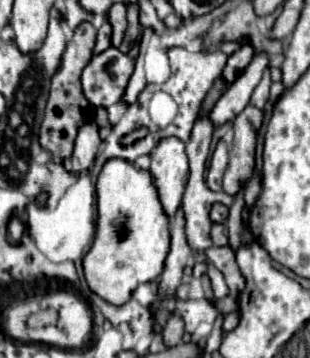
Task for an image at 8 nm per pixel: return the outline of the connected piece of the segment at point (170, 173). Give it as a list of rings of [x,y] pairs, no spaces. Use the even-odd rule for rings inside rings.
[[[162,138],[162,142],[158,142],[150,156],[152,156],[150,172],[158,186],[160,202],[166,214],[172,218],[182,202],[182,194],[186,188],[188,174],[186,144],[180,138]]]

